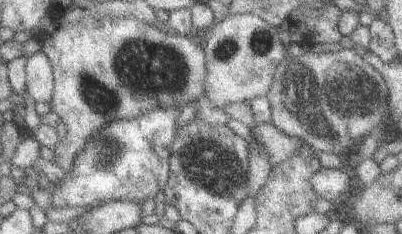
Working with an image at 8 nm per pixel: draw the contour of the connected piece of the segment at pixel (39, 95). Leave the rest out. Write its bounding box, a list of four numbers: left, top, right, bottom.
[24,52,53,102]

